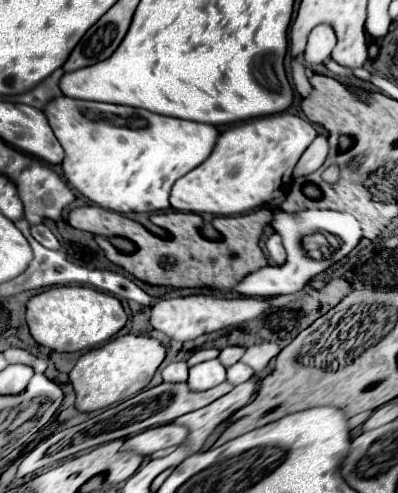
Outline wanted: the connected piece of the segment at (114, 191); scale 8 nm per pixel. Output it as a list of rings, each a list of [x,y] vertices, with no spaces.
[[[65,95],[49,101],[43,111],[65,149],[63,173],[67,181],[99,207],[117,213],[171,209],[169,191],[173,183],[209,157],[209,149],[213,149],[213,141],[217,141],[219,133],[207,123],[183,121],[125,105],[81,101]]]

